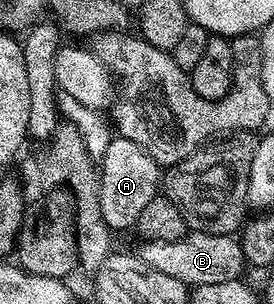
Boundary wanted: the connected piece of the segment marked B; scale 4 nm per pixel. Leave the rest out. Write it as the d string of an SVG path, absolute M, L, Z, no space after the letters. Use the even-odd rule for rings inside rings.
M189 232L179 240L142 241L140 245L135 250L137 257L142 258L151 268L167 272L167 276L175 276L175 280L184 282L190 288L203 284L236 282L242 277L241 269L247 266L240 241L227 234L203 235L200 232Z

